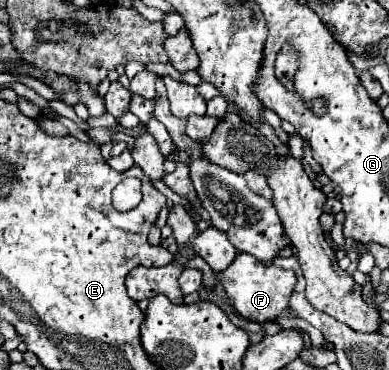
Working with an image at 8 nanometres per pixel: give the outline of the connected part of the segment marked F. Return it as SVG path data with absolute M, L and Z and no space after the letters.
M238 253L228 269L222 271L222 287L228 295L228 303L232 305L232 309L240 317L258 323L276 319L288 307L288 297L294 291L294 285L294 271L286 271L274 263L262 263L248 253Z

